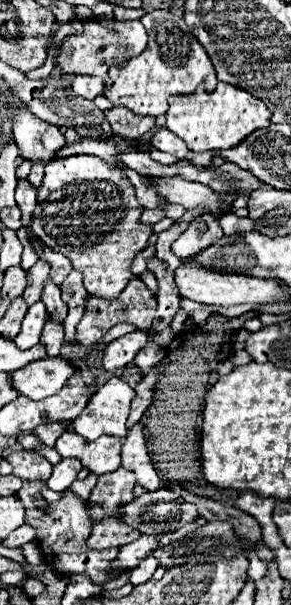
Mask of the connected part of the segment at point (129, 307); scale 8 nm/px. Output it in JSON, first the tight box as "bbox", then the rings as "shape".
{"bbox":[77,276,157,350],"shape":[[[133,276],[127,282],[125,290],[119,296],[115,296],[115,298],[95,298],[95,296],[87,296],[87,300],[85,300],[85,312],[83,314],[85,316],[87,314],[93,314],[93,320],[81,320],[77,324],[77,342],[83,344],[85,348],[93,350],[97,346],[97,342],[103,338],[103,334],[111,326],[115,326],[119,322],[129,322],[129,324],[135,324],[141,330],[147,330],[147,328],[151,328],[155,310],[157,310],[155,294],[137,276]]]}

